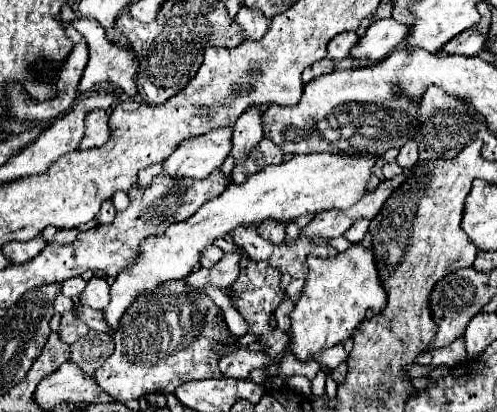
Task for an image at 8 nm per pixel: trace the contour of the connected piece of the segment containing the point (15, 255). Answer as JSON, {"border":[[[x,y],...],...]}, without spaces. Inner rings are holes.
{"border":[[[39,234],[37,238],[29,242],[9,242],[3,246],[3,254],[13,262],[13,264],[23,264],[31,258],[35,258],[43,248],[47,246],[45,238]]]}

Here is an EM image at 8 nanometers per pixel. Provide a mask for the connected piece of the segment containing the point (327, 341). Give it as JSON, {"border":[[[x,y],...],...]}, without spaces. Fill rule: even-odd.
{"border":[[[353,244],[349,246],[349,250],[339,252],[335,258],[307,256],[307,264],[309,272],[303,296],[291,312],[291,346],[299,360],[307,360],[313,354],[319,354],[321,350],[327,350],[351,338],[353,330],[361,324],[369,308],[381,312],[387,304],[387,292],[375,268],[373,248]]]}

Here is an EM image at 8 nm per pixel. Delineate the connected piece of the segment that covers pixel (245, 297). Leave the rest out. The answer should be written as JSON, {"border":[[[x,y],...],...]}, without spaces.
{"border":[[[247,256],[241,258],[241,274],[233,284],[233,304],[239,310],[239,314],[247,320],[249,324],[249,332],[259,336],[259,342],[263,342],[267,346],[267,354],[269,356],[277,356],[285,350],[289,336],[285,332],[281,332],[279,328],[269,328],[269,316],[277,310],[277,306],[285,300],[285,292],[279,286],[279,278],[281,272],[273,266],[269,266],[267,262],[255,262]]]}

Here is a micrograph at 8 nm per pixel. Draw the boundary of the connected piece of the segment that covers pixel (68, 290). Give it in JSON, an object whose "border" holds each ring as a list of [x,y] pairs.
{"border":[[[75,276],[75,278],[69,278],[63,282],[63,294],[67,298],[73,298],[73,296],[79,296],[83,290],[85,290],[85,280],[81,276]]]}

